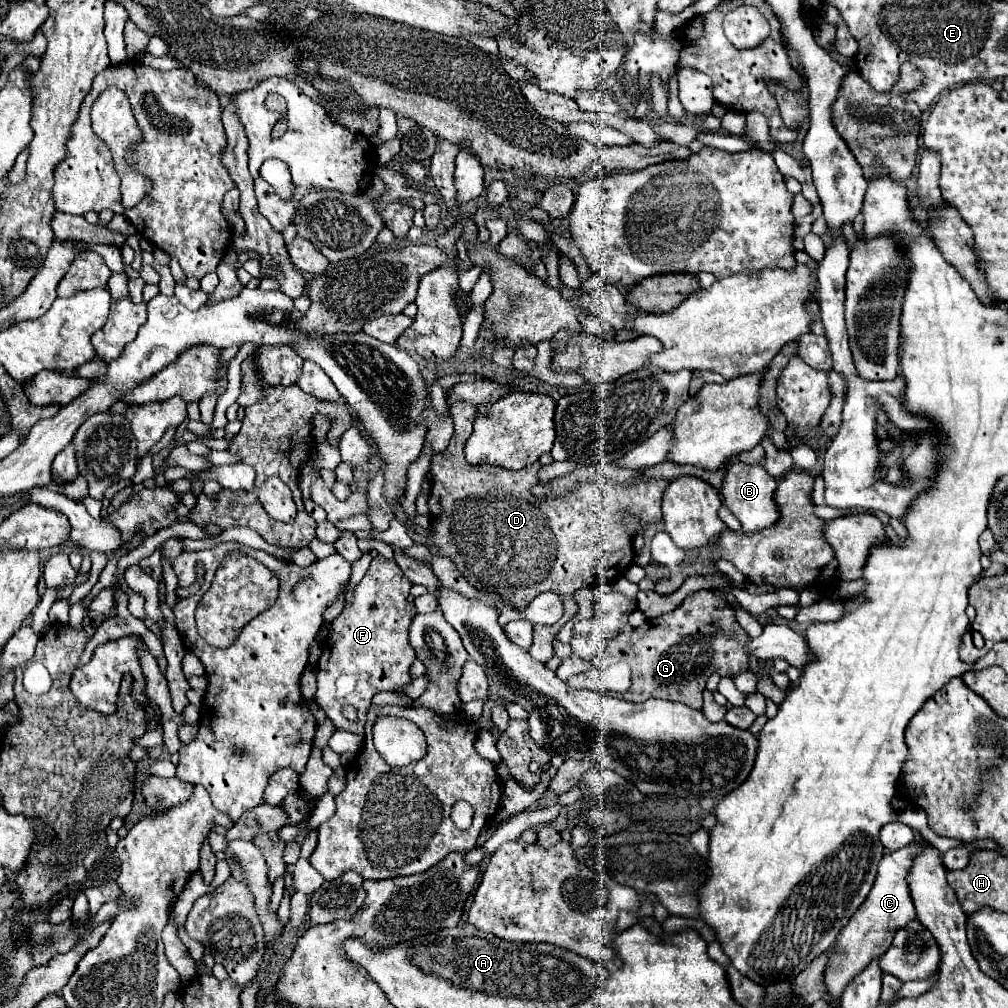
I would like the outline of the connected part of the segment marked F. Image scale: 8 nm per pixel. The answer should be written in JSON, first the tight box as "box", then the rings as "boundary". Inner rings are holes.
{"box":[314,557,418,735],"boundary":[[[374,557],[364,579],[356,585],[350,605],[332,621],[332,635],[318,661],[318,691],[314,701],[338,729],[364,735],[370,699],[380,691],[394,691],[412,681],[410,665],[416,655],[408,643],[408,629],[418,611],[406,599],[410,587],[410,579],[404,577],[394,561]],[[344,705],[354,705],[358,709],[358,723],[344,719]]]}

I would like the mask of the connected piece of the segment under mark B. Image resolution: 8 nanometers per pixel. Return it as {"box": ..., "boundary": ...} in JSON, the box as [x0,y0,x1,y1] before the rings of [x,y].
{"box":[722,461,780,533],"boundary":[[[734,461],[732,465],[728,465],[726,479],[722,485],[722,497],[728,505],[728,509],[742,523],[742,531],[758,533],[758,531],[764,531],[764,529],[778,523],[780,511],[778,511],[778,505],[774,501],[776,487],[778,487],[778,481],[774,477],[770,477],[766,473],[766,469],[760,465],[746,465],[742,461]]]}

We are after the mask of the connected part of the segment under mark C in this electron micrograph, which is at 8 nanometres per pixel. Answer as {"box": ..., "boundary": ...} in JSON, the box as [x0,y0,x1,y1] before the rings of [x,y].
{"box":[824,831,920,1003],"boundary":[[[916,831],[916,839],[910,845],[882,857],[878,875],[876,875],[876,883],[874,883],[872,891],[868,893],[868,899],[862,903],[860,911],[856,911],[856,915],[852,915],[852,919],[848,921],[844,931],[840,931],[836,943],[832,945],[832,953],[830,953],[832,957],[828,959],[828,967],[824,969],[824,985],[832,999],[830,1003],[840,1001],[846,985],[858,973],[862,973],[872,959],[878,959],[888,951],[888,947],[894,939],[894,933],[898,929],[906,927],[912,919],[916,919],[916,909],[914,909],[910,889],[906,883],[906,873],[914,861],[914,855],[920,851],[918,839],[920,839],[920,833]]]}

